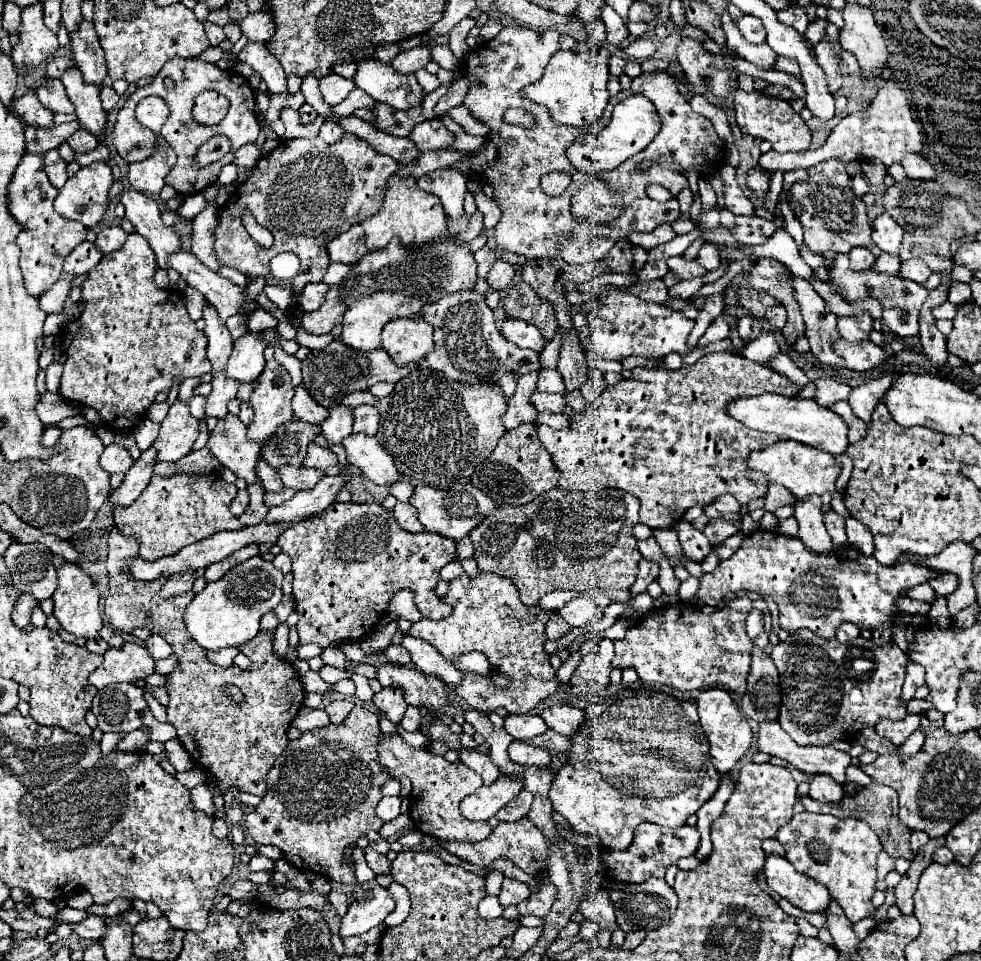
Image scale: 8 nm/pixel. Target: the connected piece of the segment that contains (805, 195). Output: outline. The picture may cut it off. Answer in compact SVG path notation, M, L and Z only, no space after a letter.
M837 158L823 160L817 166L811 166L807 174L823 174L823 184L815 182L813 176L809 176L807 182L795 182L787 192L787 202L801 204L801 210L795 212L795 216L803 226L807 248L815 254L823 254L849 252L855 246L867 246L879 256L881 250L877 250L871 240L871 220L867 216L867 206L849 188L849 174L845 170L845 164L837 162Z

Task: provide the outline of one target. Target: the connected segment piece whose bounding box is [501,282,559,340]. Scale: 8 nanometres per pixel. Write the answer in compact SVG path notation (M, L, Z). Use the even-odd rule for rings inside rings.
M517 282L509 288L509 294L501 300L501 308L509 318L525 320L533 326L537 326L545 340L551 340L555 336L557 318L553 312L553 306L545 300L541 300L533 288L525 282Z

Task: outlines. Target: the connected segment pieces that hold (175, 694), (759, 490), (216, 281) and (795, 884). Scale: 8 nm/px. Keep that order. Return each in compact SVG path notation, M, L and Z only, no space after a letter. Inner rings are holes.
M117 526L111 528L109 532L109 556L107 556L107 570L109 570L109 596L105 600L105 616L109 620L109 624L115 630L121 632L131 632L135 628L149 628L153 634L163 636L171 648L173 654L179 658L179 666L169 674L169 682L167 682L167 690L169 690L169 704L167 704L167 714L169 714L169 724L175 726L179 742L185 746L185 750L189 752L189 756L193 758L193 762L197 766L203 766L211 778L215 780L215 784L221 788L221 792L225 792L229 786L239 788L241 792L251 792L251 794L265 794L265 778L267 772L271 770L273 762L283 754L285 746L287 746L287 728L291 724L291 720L297 716L301 702L303 702L303 686L299 680L297 670L285 662L273 656L271 652L271 642L273 642L273 634L261 630L253 640L245 642L239 650L251 658L251 668L249 670L241 670L237 666L231 668L221 668L215 664L209 664L205 650L201 646L197 646L197 642L187 634L185 624L183 624L183 612L187 608L187 604L193 598L193 592L185 592L181 596L173 596L173 598L161 598L159 596L159 588L163 584L161 580L155 582L139 582L129 578L123 572L123 560L125 558L133 558L139 552L139 546L133 538L125 538ZM223 684L235 684L237 688L241 688L243 692L243 702L241 704L233 704L223 692L221 686Z
M735 352L705 354L693 366L683 366L679 370L635 368L631 378L621 380L617 386L607 386L605 383L595 385L590 379L583 386L587 386L593 396L591 402L585 398L587 410L585 414L575 414L571 418L569 430L553 430L543 424L537 426L541 444L545 450L549 450L557 470L561 472L561 488L567 492L591 492L601 488L625 490L639 498L641 524L647 524L653 530L677 524L687 508L705 506L721 494L735 496L739 504L749 504L755 498L763 498L767 494L767 480L763 474L751 472L745 460L753 450L773 446L779 438L775 434L751 430L735 418L729 418L729 414L725 414L725 406L729 406L729 398L757 396L765 392L797 396L801 392L801 388L787 376Z
M179 250L177 254L169 256L169 268L177 270L181 278L195 290L199 290L219 312L219 318L225 322L229 316L235 316L241 302L245 288L235 286L227 278L223 278L217 272L211 272L207 266L203 266L195 254Z
M769 856L763 868L767 876L767 884L771 890L781 894L781 898L789 900L801 910L807 912L825 912L831 896L825 886L819 882L807 878L805 874L799 874L785 858Z

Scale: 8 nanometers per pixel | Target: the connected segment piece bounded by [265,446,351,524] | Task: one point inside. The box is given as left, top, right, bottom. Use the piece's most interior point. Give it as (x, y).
(312, 503)

